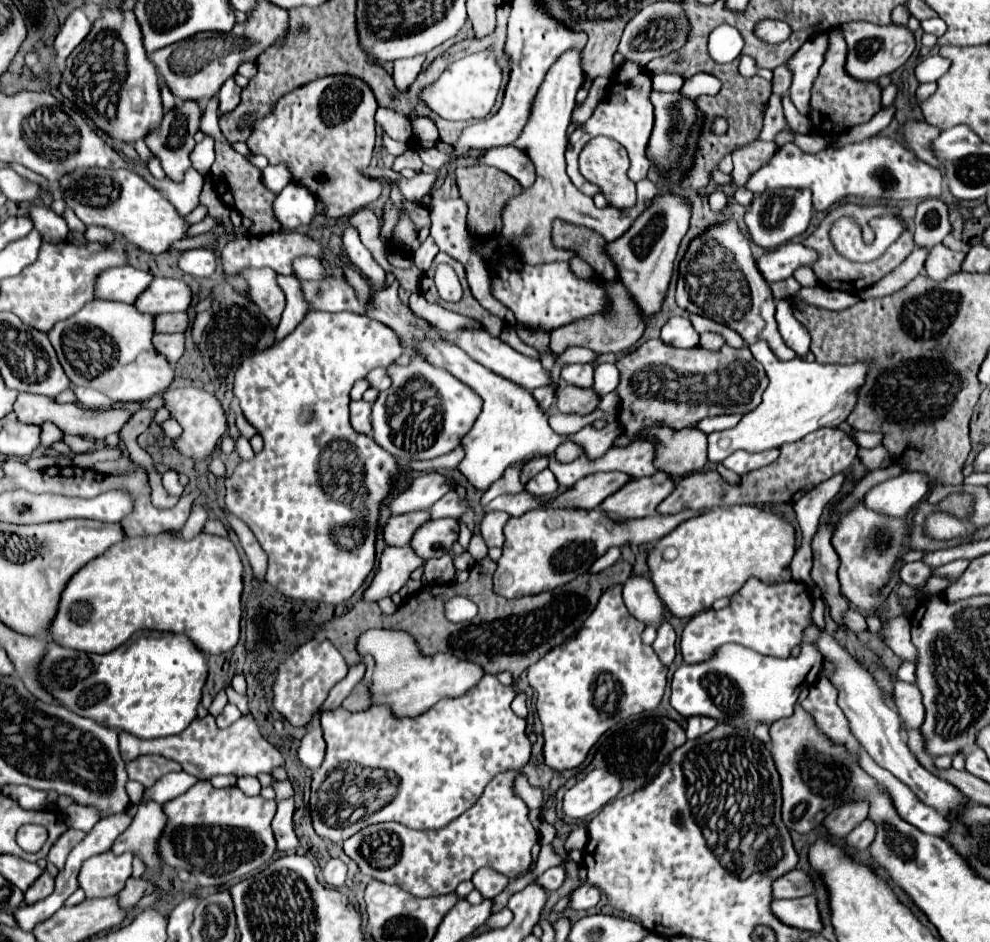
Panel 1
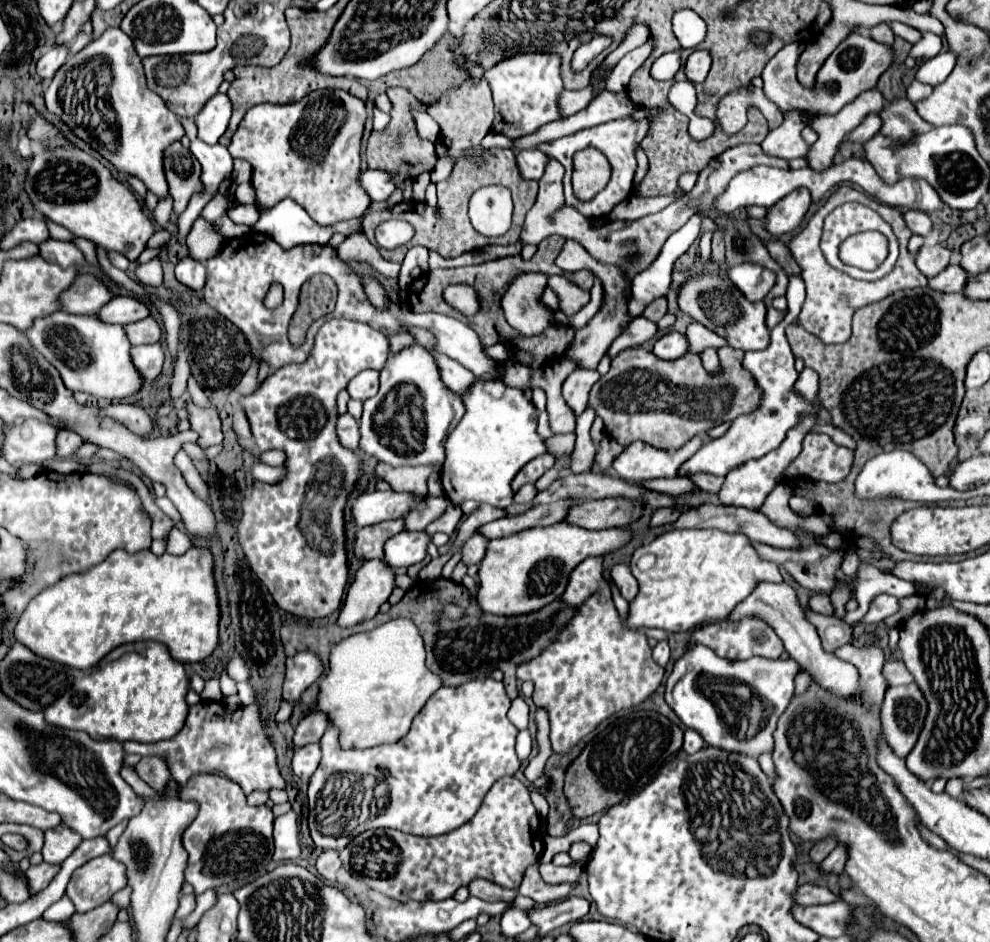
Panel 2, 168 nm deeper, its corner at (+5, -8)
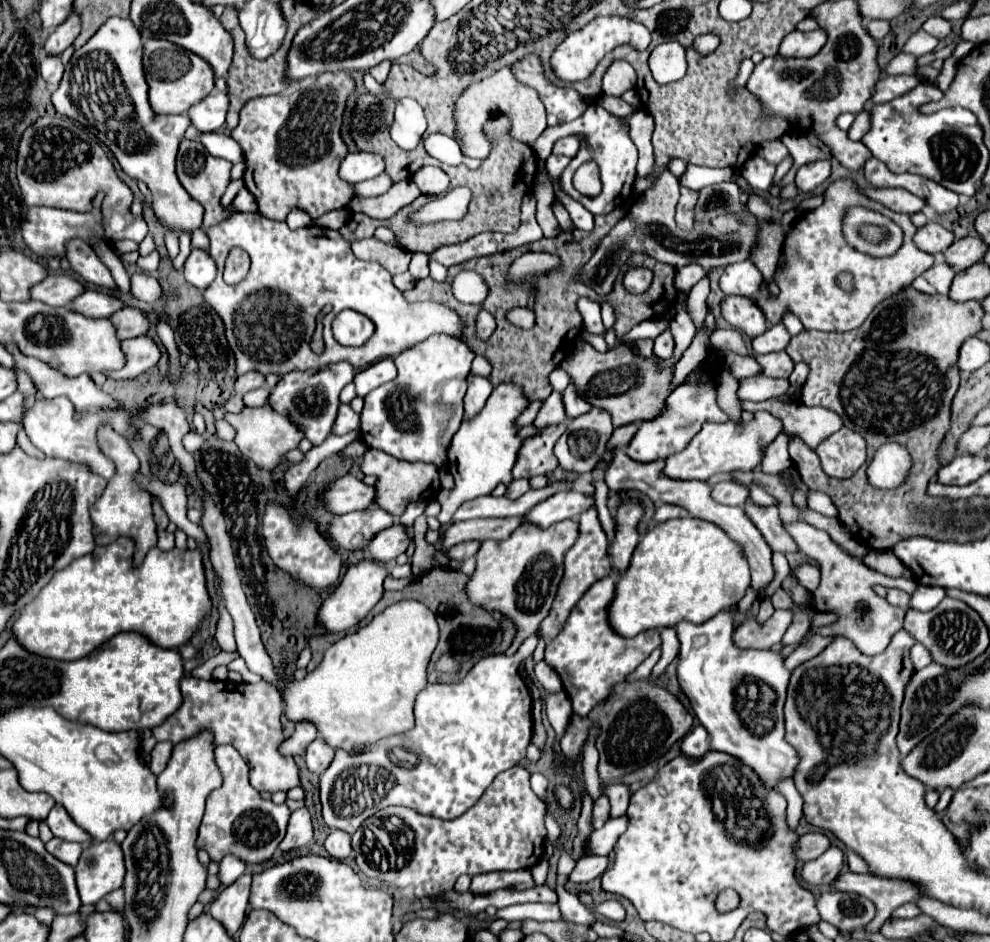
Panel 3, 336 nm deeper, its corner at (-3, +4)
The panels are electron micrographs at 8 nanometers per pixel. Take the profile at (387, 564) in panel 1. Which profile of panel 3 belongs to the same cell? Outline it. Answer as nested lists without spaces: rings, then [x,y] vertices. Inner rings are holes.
[[[362,559],[358,565],[352,565],[346,575],[342,577],[340,585],[330,593],[330,597],[324,601],[320,609],[320,621],[328,631],[346,631],[354,625],[358,625],[368,611],[382,599],[384,595],[384,579],[388,577],[388,569],[372,559]]]

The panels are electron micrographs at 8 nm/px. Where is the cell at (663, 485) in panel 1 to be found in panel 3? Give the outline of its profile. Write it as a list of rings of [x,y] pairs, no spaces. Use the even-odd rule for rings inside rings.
[[[564,491],[538,503],[526,515],[526,521],[536,523],[540,527],[550,527],[564,519],[576,519],[580,517],[580,513],[584,513],[584,509],[592,509],[592,507],[594,507],[592,495],[584,495],[578,491]]]

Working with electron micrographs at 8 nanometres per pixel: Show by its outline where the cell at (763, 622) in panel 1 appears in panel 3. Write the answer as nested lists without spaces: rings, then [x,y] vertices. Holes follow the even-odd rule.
[[[774,611],[766,623],[758,623],[756,617],[746,617],[734,631],[734,645],[740,649],[770,649],[780,643],[788,625],[792,623],[790,611]]]

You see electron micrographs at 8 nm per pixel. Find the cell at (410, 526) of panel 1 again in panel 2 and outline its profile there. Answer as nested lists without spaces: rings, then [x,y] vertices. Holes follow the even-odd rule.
[[[396,519],[396,521],[382,521],[378,525],[370,525],[370,527],[362,527],[356,533],[356,539],[352,543],[352,553],[356,559],[374,559],[374,557],[382,557],[384,555],[384,541],[388,541],[388,537],[396,535],[404,531],[404,521]]]

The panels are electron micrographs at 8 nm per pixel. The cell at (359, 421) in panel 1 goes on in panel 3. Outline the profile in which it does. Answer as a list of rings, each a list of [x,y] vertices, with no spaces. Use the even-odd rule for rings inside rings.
[[[340,405],[332,433],[346,435],[350,431],[360,431],[360,415],[350,405]]]

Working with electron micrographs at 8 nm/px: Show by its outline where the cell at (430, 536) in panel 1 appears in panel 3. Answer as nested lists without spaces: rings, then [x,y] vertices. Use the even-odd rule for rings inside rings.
[[[400,523],[380,531],[368,545],[368,555],[374,561],[380,563],[388,563],[394,561],[400,553],[404,553],[408,549],[408,545],[412,543],[412,535],[408,531],[408,527],[402,527]]]

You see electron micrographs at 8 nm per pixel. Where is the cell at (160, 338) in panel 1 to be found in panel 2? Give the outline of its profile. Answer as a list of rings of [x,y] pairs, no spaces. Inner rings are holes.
[[[160,343],[132,347],[132,365],[144,381],[152,381],[160,375],[164,363],[164,349]]]

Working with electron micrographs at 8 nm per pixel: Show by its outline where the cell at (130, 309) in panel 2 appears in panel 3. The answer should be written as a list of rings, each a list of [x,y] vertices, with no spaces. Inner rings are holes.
[[[86,291],[74,299],[70,307],[86,317],[112,317],[112,313],[124,309],[124,303],[118,297],[102,291]]]

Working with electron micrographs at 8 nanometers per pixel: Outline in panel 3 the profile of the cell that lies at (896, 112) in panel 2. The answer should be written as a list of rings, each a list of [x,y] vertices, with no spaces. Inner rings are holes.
[[[896,75],[896,77],[884,77],[876,83],[876,91],[872,95],[872,103],[888,103],[896,97],[906,95],[908,91],[912,91],[918,85],[918,77],[916,75]]]

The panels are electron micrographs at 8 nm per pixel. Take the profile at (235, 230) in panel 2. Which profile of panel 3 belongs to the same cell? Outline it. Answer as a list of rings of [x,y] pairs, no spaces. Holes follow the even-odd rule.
[[[182,139],[178,159],[176,159],[176,173],[182,187],[188,191],[188,195],[206,209],[204,223],[202,223],[204,229],[210,229],[212,225],[218,225],[220,221],[226,221],[232,215],[232,207],[224,207],[220,201],[226,191],[226,185],[230,183],[230,171],[232,171],[232,163],[212,157],[200,141]]]

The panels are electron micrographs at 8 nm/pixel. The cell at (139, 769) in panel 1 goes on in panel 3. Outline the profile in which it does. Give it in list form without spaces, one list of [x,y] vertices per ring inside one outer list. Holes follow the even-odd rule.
[[[168,741],[156,743],[156,747],[150,753],[150,763],[148,763],[148,767],[150,767],[150,771],[154,775],[158,775],[158,773],[162,773],[166,769],[166,765],[170,761],[170,755],[172,755],[172,749],[174,749],[174,745],[168,743]]]

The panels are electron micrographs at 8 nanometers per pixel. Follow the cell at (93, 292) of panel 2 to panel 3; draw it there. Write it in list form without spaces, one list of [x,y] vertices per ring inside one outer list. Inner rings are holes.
[[[60,271],[60,273],[52,273],[50,277],[34,285],[30,293],[34,301],[42,301],[52,307],[62,307],[62,305],[70,305],[72,299],[80,297],[80,293],[84,291],[86,287],[76,277]]]

